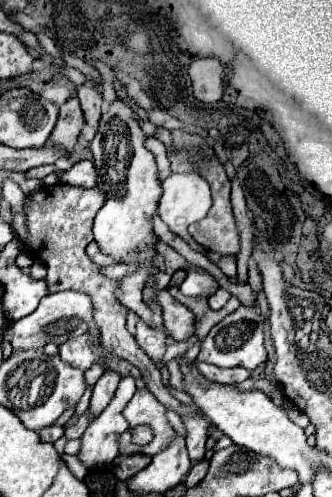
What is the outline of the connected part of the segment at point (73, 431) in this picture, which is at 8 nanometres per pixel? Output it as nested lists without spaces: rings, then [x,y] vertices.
[[[86,410],[85,413],[75,423],[75,425],[67,427],[65,429],[64,436],[68,440],[79,439],[90,424],[89,416],[90,413],[88,410]]]

